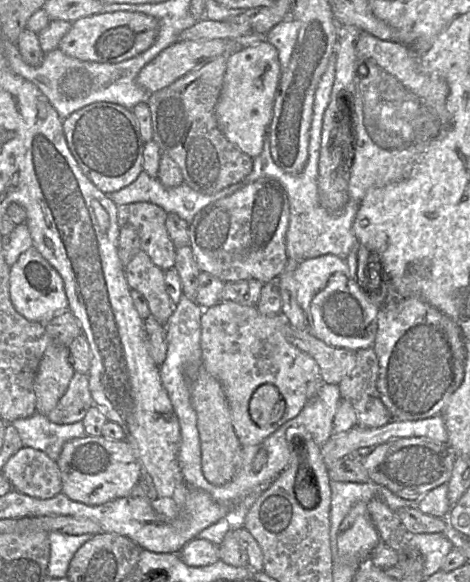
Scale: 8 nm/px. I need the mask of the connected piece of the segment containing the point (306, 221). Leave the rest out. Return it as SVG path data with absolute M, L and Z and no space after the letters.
M334 54L323 74L315 92L313 116L310 128L308 161L299 175L284 172L273 160L270 150L269 130L264 138L263 150L253 159L253 170L243 182L243 187L259 178L268 177L277 180L285 189L290 205L289 228L286 235L286 254L288 258L304 261L319 256L331 254L346 259L357 238L353 233L353 222L358 205L350 200L344 209L332 214L320 205L318 194L319 161L322 143L322 130L325 112L331 101L331 94L336 75L336 55Z

